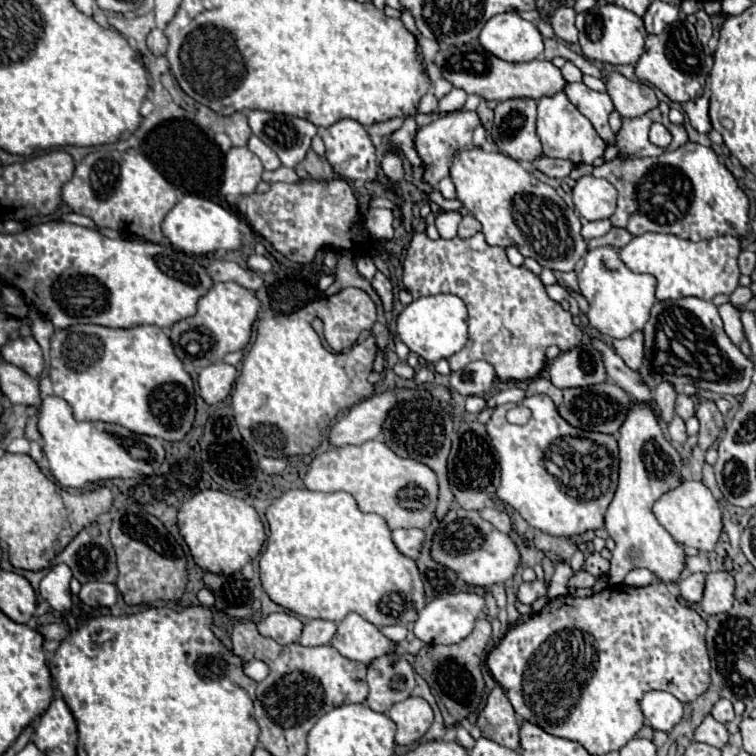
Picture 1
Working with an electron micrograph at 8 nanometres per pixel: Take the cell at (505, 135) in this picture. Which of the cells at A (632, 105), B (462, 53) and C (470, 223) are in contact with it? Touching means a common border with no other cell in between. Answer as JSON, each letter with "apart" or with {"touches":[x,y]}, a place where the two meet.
{"A":"apart","B":{"touches":[517,98]},"C":"apart"}

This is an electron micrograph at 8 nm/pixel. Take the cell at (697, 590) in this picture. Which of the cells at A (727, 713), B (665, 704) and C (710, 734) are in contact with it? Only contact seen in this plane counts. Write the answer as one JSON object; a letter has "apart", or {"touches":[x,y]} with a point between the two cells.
{"A":"apart","B":"apart","C":"apart"}

